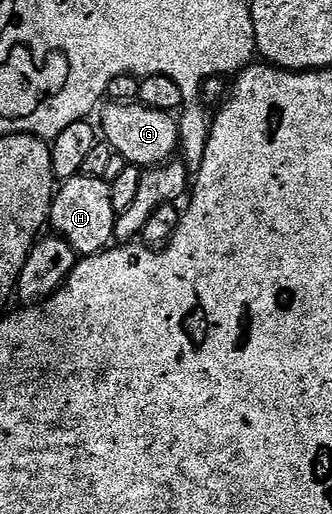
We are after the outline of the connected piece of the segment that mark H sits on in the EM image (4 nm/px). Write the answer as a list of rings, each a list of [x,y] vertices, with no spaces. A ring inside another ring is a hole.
[[[76,175],[65,179],[57,189],[52,199],[51,216],[49,223],[59,237],[64,238],[76,250],[77,255],[81,257],[92,257],[95,254],[101,254],[106,250],[114,240],[113,228],[116,226],[116,216],[114,212],[113,196],[111,183],[103,178],[86,177]]]

